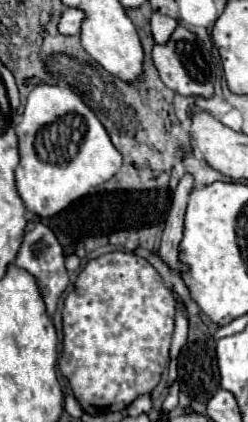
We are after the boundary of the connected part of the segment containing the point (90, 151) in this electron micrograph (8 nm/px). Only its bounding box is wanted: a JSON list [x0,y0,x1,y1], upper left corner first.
[16,85,122,217]

